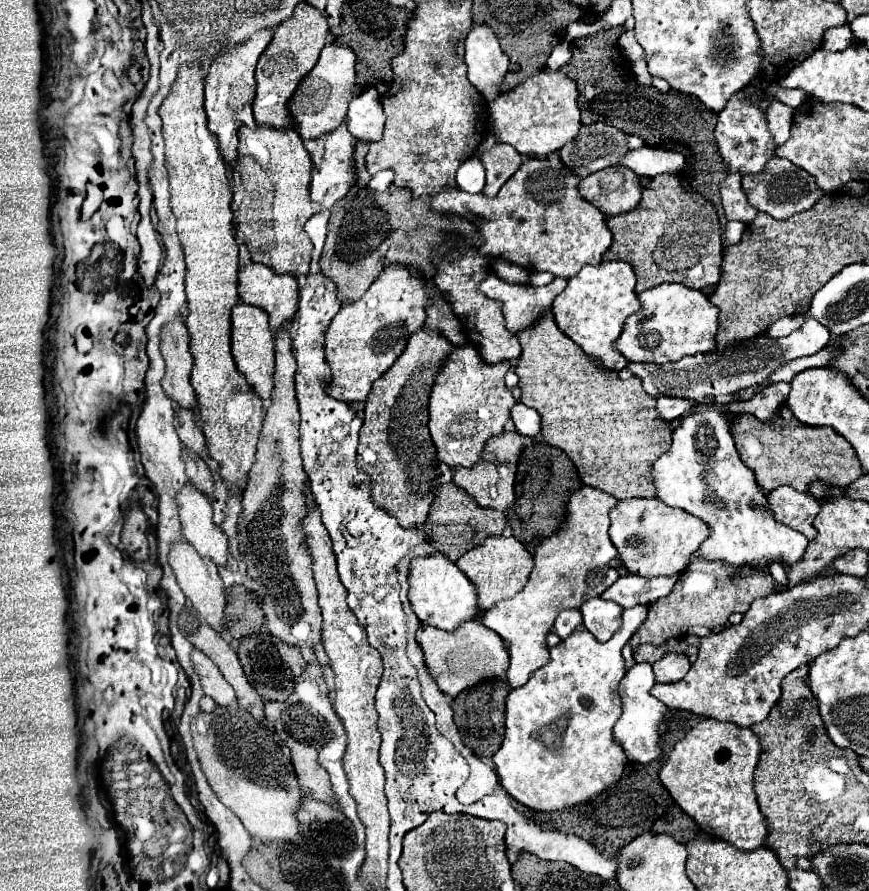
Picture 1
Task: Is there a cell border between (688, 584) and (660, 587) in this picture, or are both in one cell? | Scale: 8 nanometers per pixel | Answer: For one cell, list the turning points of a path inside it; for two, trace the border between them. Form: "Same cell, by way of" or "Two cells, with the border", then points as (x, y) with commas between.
Two cells, with the border (648, 606), (657, 599), (667, 597), (677, 584), (677, 581), (684, 575), (684, 571)

